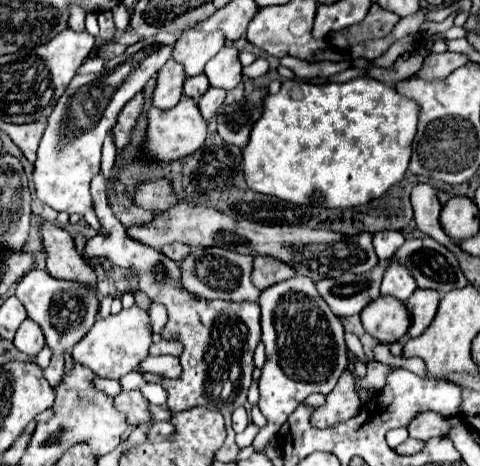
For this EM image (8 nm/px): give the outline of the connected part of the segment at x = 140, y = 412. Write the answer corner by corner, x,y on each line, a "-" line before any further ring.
130,390
130,392
120,392
114,398
114,406
118,412
122,412
128,418
128,424
138,426
144,422
150,422
150,402
142,396
140,390

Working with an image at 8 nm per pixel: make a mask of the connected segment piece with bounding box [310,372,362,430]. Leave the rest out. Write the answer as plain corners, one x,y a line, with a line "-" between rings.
344,372
336,388
326,396
326,404
312,412
310,424
322,430
334,428
340,422
354,418
360,412
360,406
362,402
360,398
356,398
356,392
354,392
354,376
350,372

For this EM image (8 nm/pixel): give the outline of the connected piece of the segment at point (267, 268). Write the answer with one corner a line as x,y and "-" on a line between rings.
268,256
254,258
252,282
258,290
266,290
268,286
288,280
292,276
294,276
294,270
290,266
284,266
284,262
276,262
276,258
268,258

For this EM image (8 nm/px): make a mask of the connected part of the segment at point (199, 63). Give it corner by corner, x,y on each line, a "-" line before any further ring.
200,30
184,32
172,52
172,58
184,66
186,76
198,76
204,72
206,62
224,46
224,36
220,32
204,34

